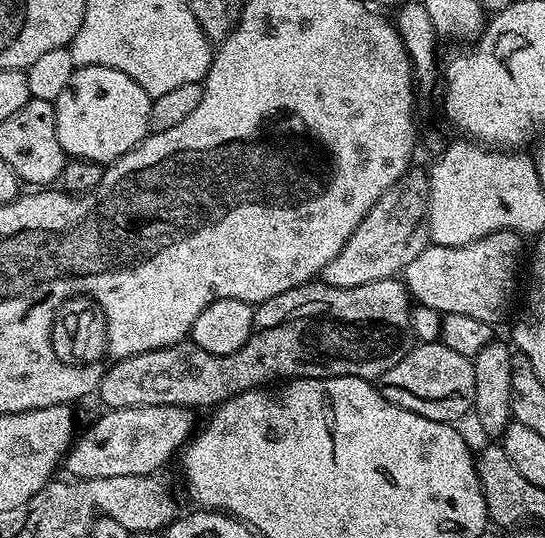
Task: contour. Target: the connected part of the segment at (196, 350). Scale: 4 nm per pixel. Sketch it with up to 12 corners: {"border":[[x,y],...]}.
{"border":[[399,278],[309,281],[229,355],[117,359],[105,408],[215,408],[277,381],[379,380],[414,346]]}

